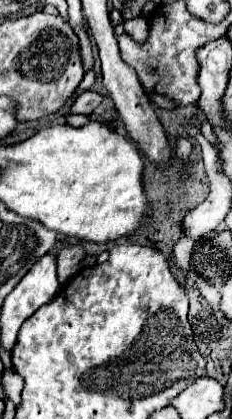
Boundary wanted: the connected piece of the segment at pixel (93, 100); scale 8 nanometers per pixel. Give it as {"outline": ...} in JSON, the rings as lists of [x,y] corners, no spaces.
{"outline":[[[85,91],[81,93],[73,107],[71,107],[71,113],[83,113],[83,115],[91,115],[93,109],[103,101],[103,95],[101,93],[95,93],[95,91]]]}

